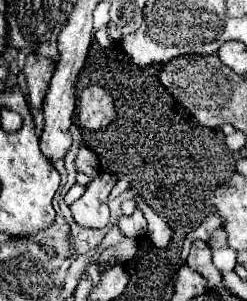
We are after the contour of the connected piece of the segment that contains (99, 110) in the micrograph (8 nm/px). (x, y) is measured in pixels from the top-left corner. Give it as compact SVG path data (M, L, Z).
M90 85L83 90L78 110L80 126L94 131L108 127L116 119L112 97L100 85Z

